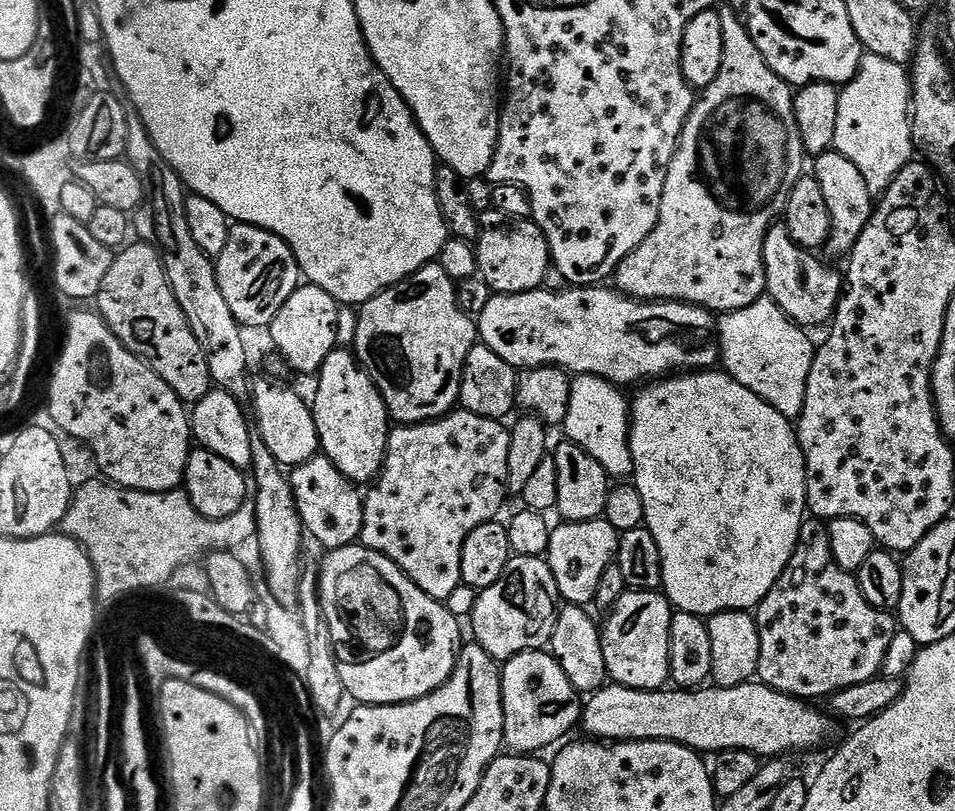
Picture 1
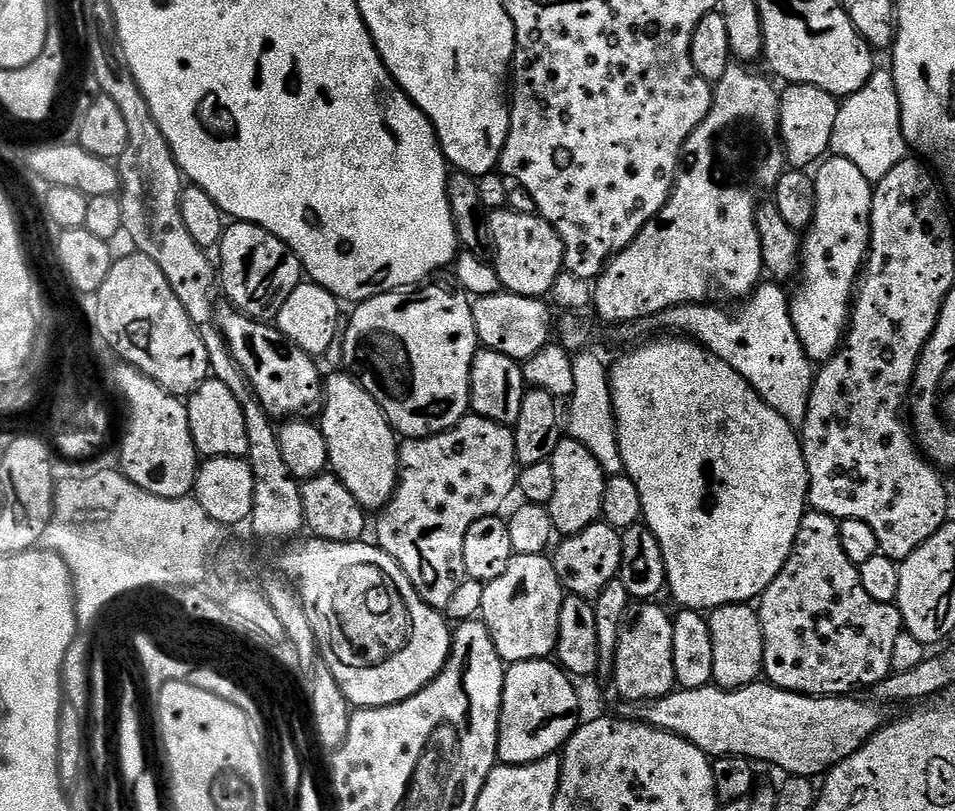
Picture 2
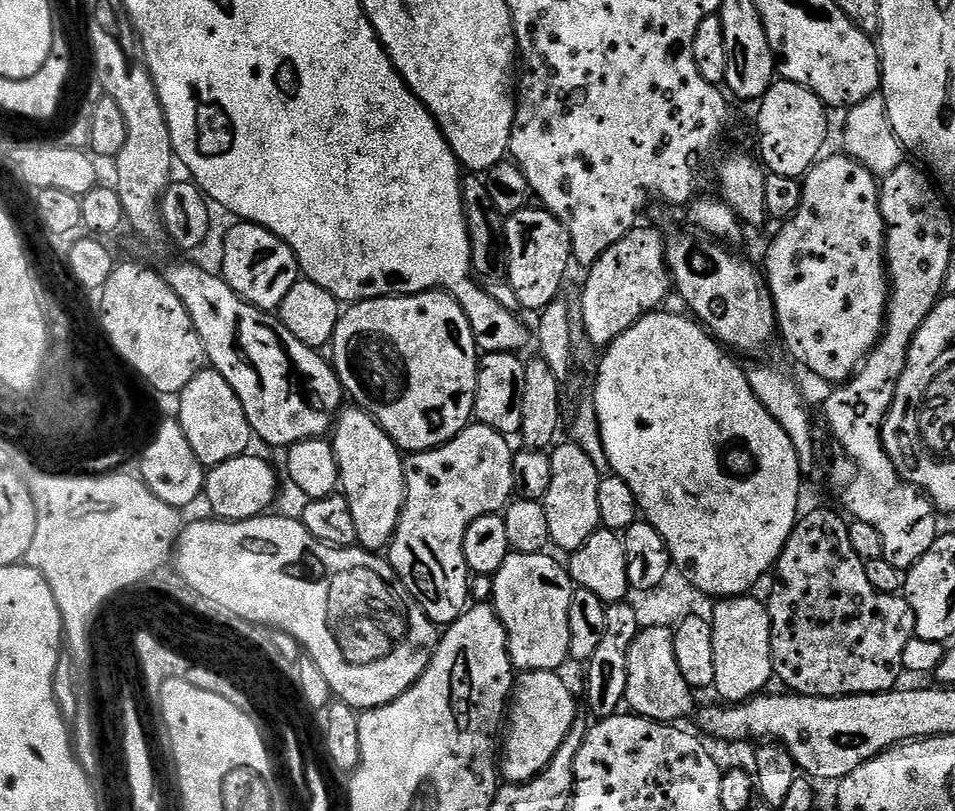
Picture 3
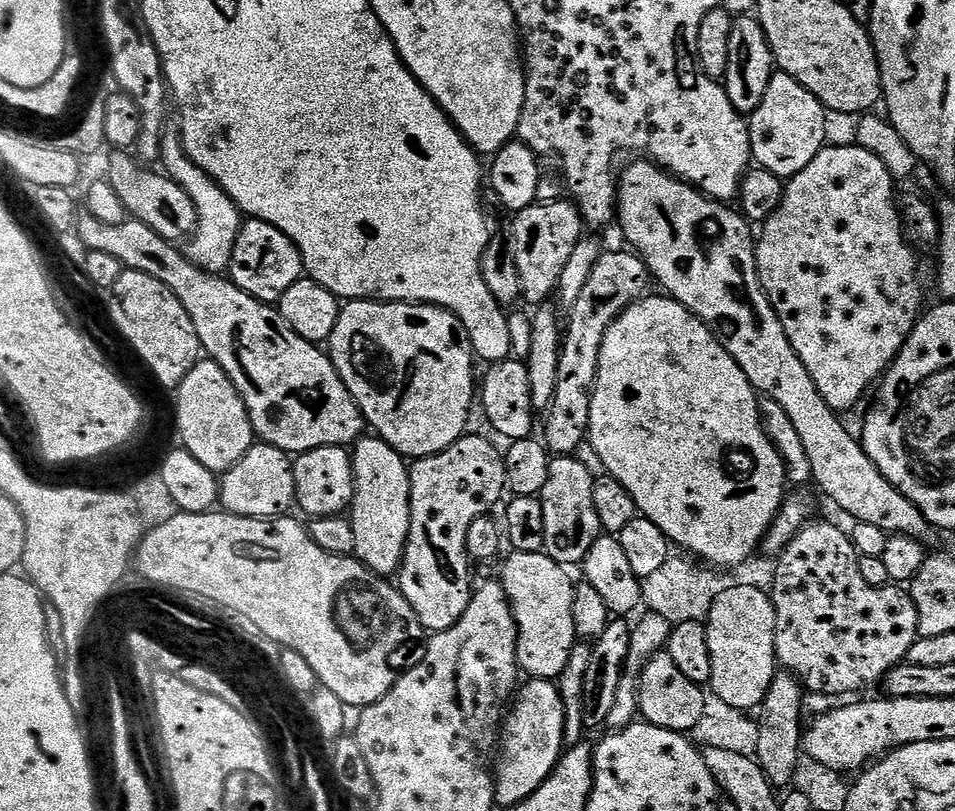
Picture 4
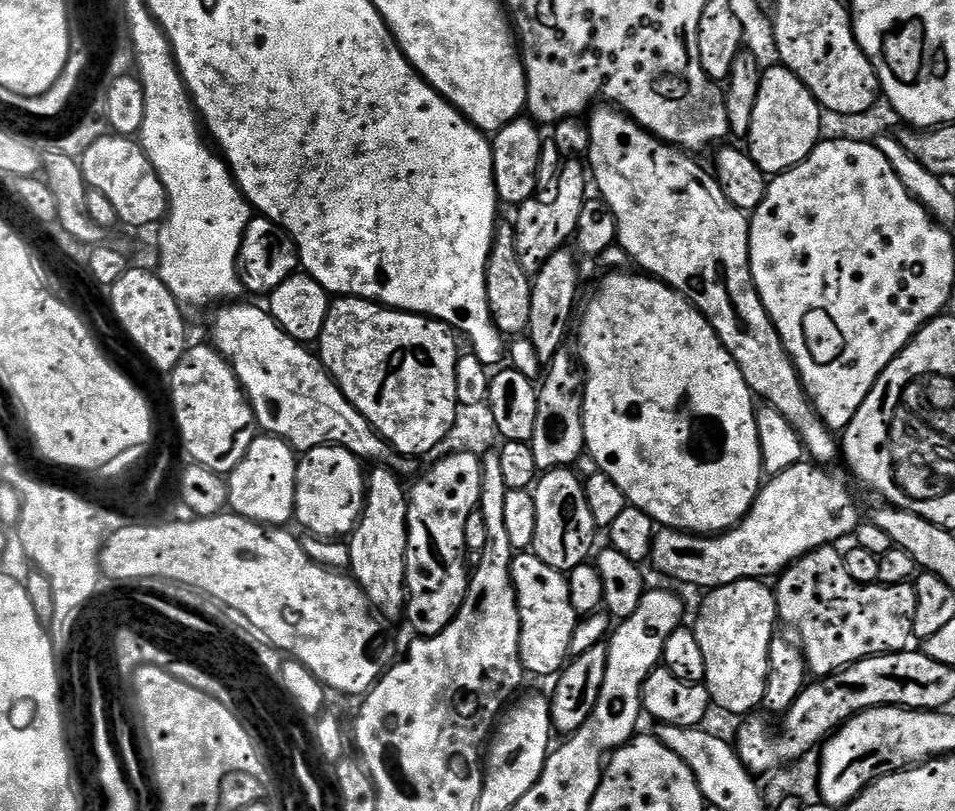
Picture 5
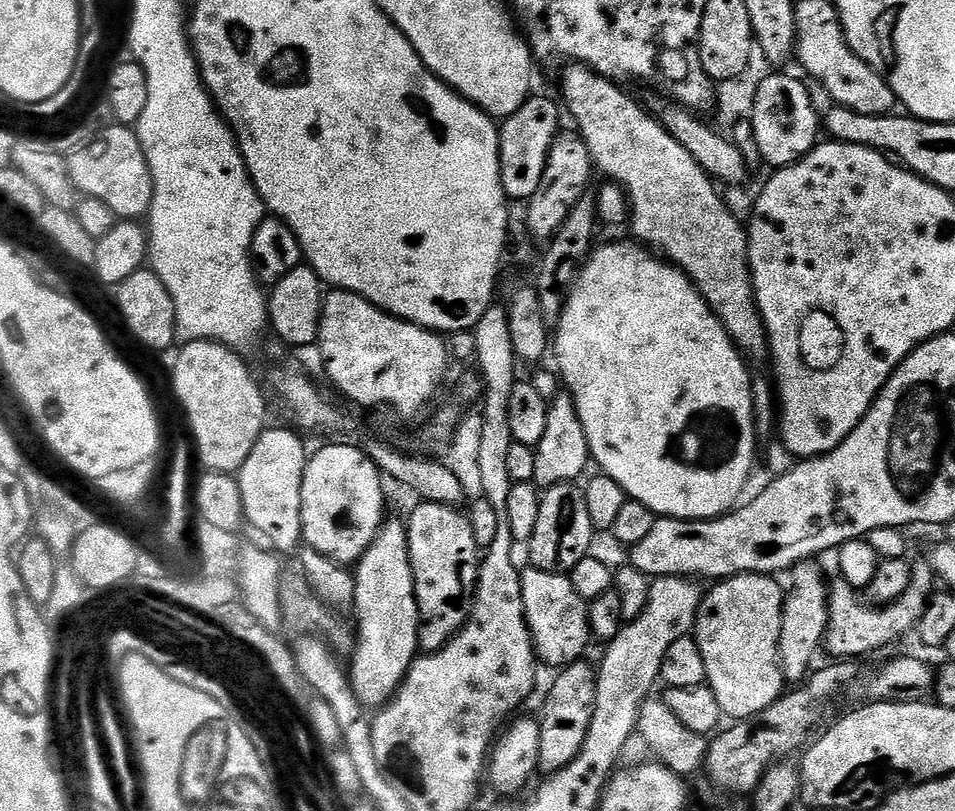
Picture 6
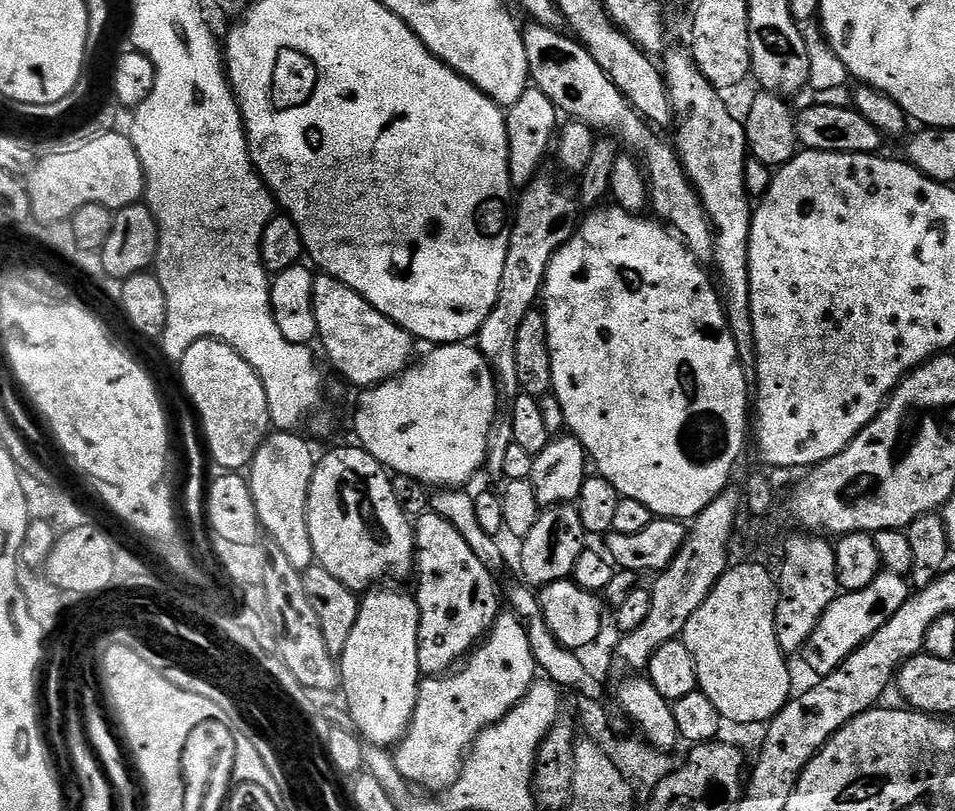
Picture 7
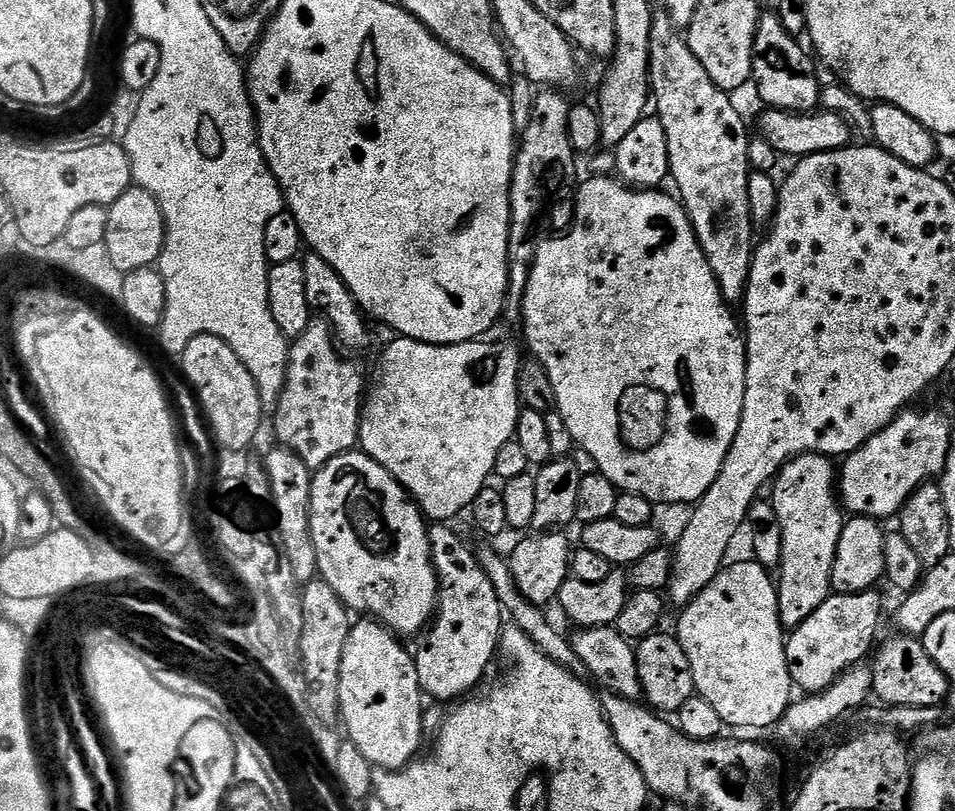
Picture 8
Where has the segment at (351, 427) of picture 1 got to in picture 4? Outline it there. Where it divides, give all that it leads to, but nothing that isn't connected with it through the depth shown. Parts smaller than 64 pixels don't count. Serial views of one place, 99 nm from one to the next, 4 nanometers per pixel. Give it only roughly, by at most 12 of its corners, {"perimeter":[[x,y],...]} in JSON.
{"perimeter":[[385,440],[351,449],[355,557],[392,578],[412,473]]}

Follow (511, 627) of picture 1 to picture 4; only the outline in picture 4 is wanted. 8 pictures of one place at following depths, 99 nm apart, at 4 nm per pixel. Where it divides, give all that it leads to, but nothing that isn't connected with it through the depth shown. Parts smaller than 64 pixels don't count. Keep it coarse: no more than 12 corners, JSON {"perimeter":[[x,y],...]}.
{"perimeter":[[513,551],[502,583],[525,677],[555,681],[578,642],[574,580]]}

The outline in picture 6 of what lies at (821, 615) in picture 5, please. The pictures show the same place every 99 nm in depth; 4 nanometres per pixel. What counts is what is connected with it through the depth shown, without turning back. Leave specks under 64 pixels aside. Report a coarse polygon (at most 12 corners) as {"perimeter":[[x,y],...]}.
{"perimeter":[[927,559],[891,604],[863,608],[843,580],[828,589],[832,658],[864,658],[919,625],[934,595]]}

